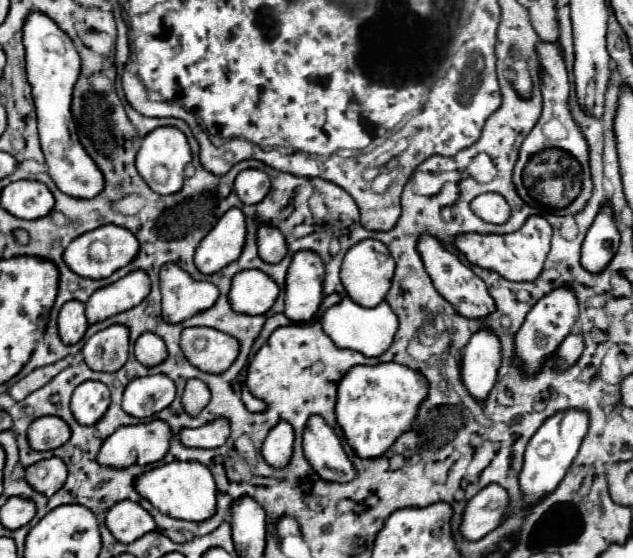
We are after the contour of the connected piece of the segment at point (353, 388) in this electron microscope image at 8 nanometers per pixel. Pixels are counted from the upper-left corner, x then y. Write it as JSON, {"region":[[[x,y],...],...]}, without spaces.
{"region":[[[394,361],[352,367],[338,383],[336,417],[354,453],[362,459],[382,457],[382,453],[386,453],[386,449],[390,449],[390,445],[414,423],[428,387],[420,371]]]}

